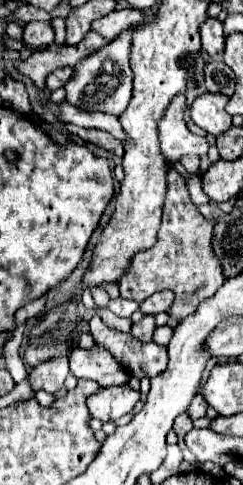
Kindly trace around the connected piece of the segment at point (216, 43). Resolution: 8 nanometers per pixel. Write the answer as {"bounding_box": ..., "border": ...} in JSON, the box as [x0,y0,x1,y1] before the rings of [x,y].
{"bounding_box":[202,18,224,56],"border":[[[208,18],[206,24],[202,24],[202,48],[208,56],[216,56],[224,50],[224,22]]]}

